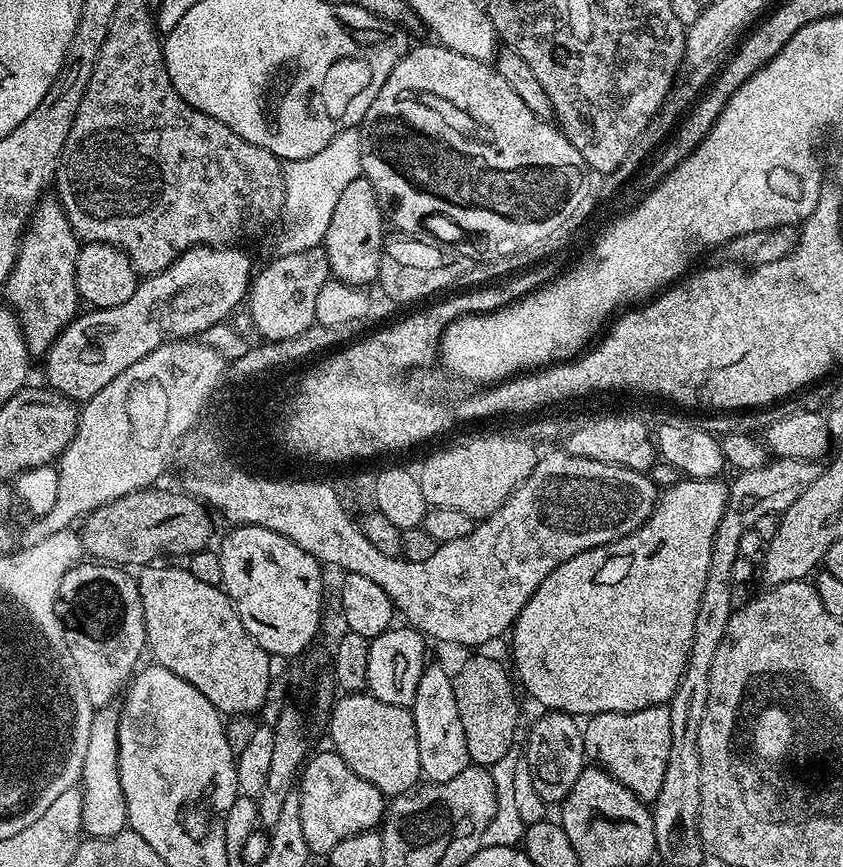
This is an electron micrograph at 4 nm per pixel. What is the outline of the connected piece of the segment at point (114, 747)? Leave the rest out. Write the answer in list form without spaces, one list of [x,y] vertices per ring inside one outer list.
[[[93,719],[90,726],[90,746],[86,748],[86,762],[82,766],[80,784],[84,793],[82,822],[89,837],[113,836],[125,831],[128,815],[126,802],[118,774],[118,742],[116,741],[116,720]]]

